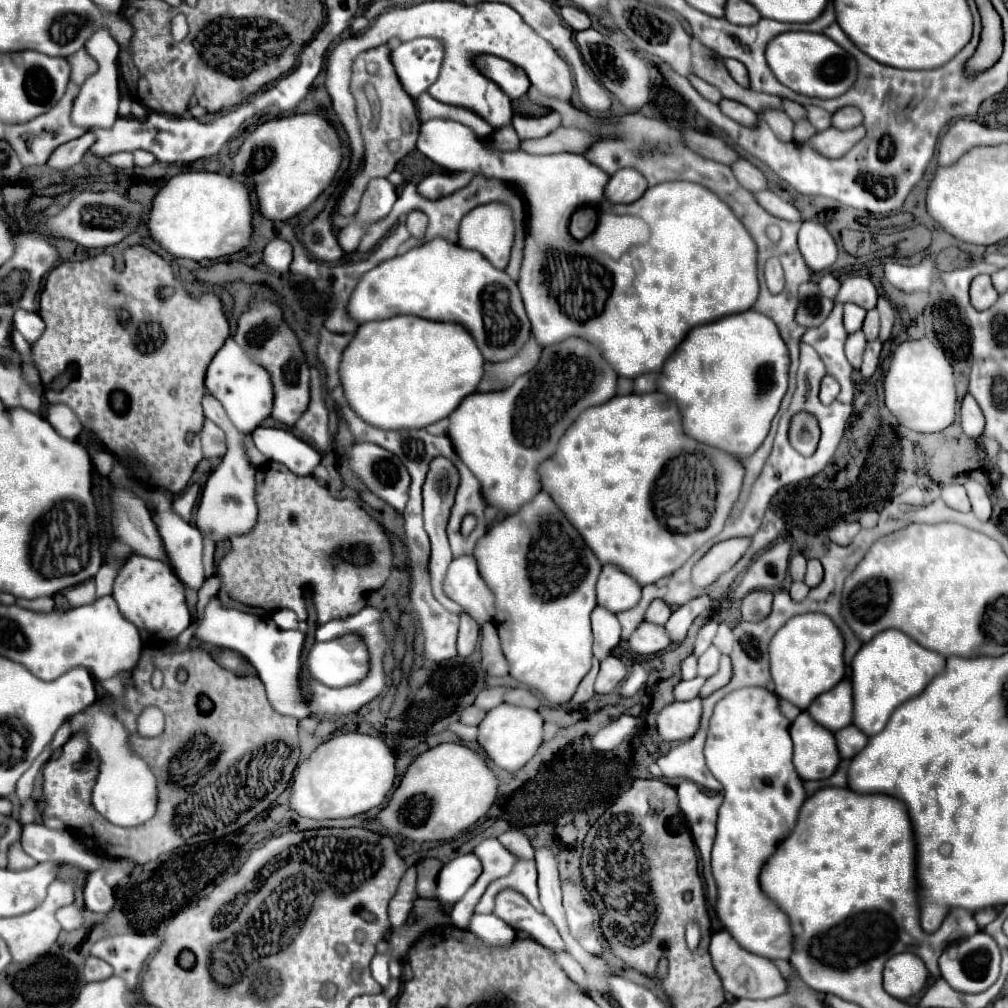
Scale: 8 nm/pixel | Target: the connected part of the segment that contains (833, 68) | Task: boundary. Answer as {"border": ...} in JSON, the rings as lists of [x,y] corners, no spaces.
{"border":[[[785,32],[767,44],[767,64],[781,84],[811,96],[811,98],[837,98],[845,94],[857,80],[859,68],[851,54],[837,46],[829,36],[815,32]]]}

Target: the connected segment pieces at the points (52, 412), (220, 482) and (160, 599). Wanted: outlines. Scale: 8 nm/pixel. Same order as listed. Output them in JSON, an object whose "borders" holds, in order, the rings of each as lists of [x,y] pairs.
{"borders":[[[[49,404],[47,406],[47,420],[65,438],[73,440],[83,432],[79,418],[71,410],[67,410],[65,404]]],[[[211,394],[203,398],[203,410],[209,420],[213,420],[221,430],[227,434],[227,452],[217,466],[217,470],[209,476],[203,494],[201,504],[196,512],[196,526],[206,534],[215,544],[229,540],[233,536],[247,534],[255,522],[257,522],[257,502],[255,502],[255,472],[257,468],[247,462],[247,454],[243,454],[243,438],[245,434],[241,430],[235,430],[233,422],[227,418],[223,406],[219,400],[215,400]]],[[[131,554],[125,564],[119,570],[119,576],[115,578],[113,584],[113,598],[121,610],[121,614],[133,622],[141,634],[147,632],[151,634],[149,638],[159,640],[155,642],[169,642],[175,640],[189,624],[191,616],[185,604],[185,588],[181,580],[175,576],[169,564],[141,556],[141,554]]]]}

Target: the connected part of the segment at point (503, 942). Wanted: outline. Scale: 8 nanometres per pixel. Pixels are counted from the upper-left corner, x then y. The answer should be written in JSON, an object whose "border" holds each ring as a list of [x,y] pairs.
{"border":[[[473,914],[471,925],[467,927],[466,930],[478,936],[478,938],[484,944],[487,944],[487,946],[509,946],[509,944],[515,940],[515,930],[494,914],[489,914],[489,916]]]}

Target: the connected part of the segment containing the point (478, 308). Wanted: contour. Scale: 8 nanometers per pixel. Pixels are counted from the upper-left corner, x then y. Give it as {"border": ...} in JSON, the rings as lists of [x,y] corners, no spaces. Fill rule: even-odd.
{"border":[[[445,238],[423,242],[403,256],[385,260],[369,270],[351,294],[347,310],[361,324],[399,314],[413,314],[435,322],[459,322],[473,334],[479,350],[491,362],[513,358],[531,332],[519,288],[509,274],[497,270],[479,252],[451,244]],[[497,350],[499,358],[495,356]]]}

